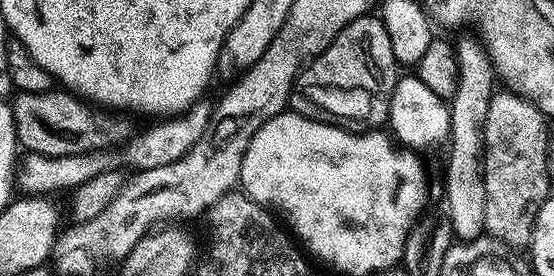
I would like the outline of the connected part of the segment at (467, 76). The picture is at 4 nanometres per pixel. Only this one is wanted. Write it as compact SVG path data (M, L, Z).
M464 37L455 42L458 91L454 91L450 102L450 135L446 145L448 167L444 171L444 197L448 200L446 212L453 234L462 241L473 241L485 232L484 128L486 111L490 111L490 99L498 85L498 74L492 67L488 50L477 41L472 37Z

